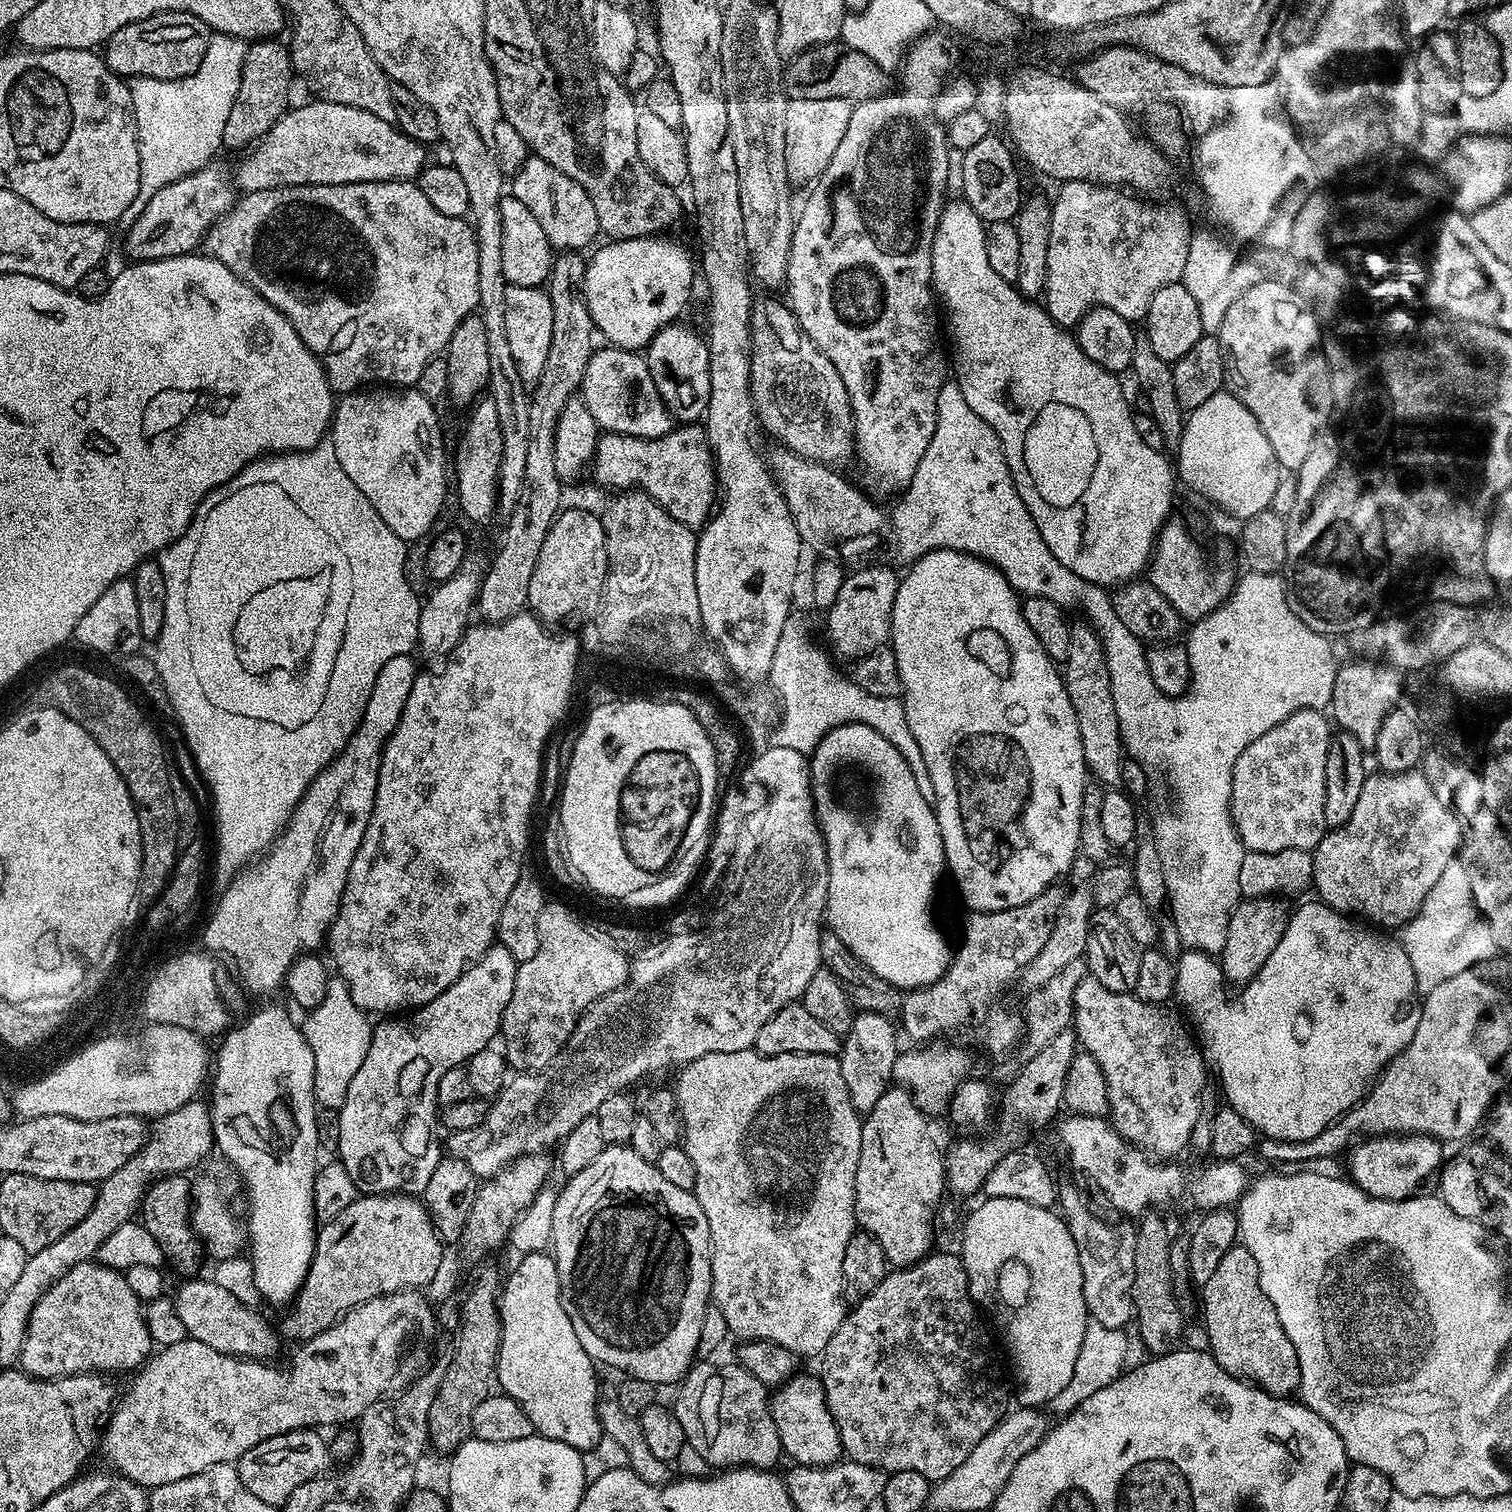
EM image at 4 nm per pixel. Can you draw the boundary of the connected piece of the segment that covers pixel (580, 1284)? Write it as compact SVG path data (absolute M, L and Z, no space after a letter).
M609 1144L598 1154L598 1159L586 1170L578 1170L578 1174L567 1177L556 1193L553 1214L553 1230L550 1248L554 1253L560 1297L562 1306L570 1318L570 1326L574 1326L574 1334L578 1334L578 1342L582 1342L582 1350L590 1354L597 1365L605 1364L608 1368L617 1368L644 1384L672 1384L683 1381L697 1359L696 1347L702 1334L702 1318L706 1314L712 1295L712 1243L710 1242L710 1226L706 1222L706 1214L696 1200L695 1191L687 1192L679 1186L673 1186L656 1168L655 1163L640 1155L634 1154L631 1146L626 1144Z

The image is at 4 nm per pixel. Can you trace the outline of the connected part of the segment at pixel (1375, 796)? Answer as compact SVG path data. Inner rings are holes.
M1423 771L1403 772L1393 776L1375 775L1369 775L1365 779L1362 794L1358 797L1350 818L1346 818L1342 826L1325 832L1322 842L1318 842L1312 852L1312 888L1320 895L1317 896L1319 903L1330 906L1336 912L1373 925L1381 924L1376 925L1381 929L1400 930L1418 911L1442 872L1457 859L1460 850L1460 824L1453 812L1442 802L1438 802L1438 794L1434 794L1434 786L1430 786Z

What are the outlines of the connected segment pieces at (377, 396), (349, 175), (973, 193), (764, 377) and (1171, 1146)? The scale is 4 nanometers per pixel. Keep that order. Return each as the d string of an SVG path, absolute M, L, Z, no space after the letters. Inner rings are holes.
M380 386L375 390L357 390L341 395L334 404L330 443L334 446L334 454L342 470L346 470L350 482L366 494L370 506L378 510L378 518L382 518L382 522L386 522L386 526L390 526L390 530L394 530L394 534L405 542L423 541L437 527L436 519L444 508L444 495L450 492L450 472L444 469L444 436L440 433L436 411L437 405L428 401L416 386Z
M309 99L309 104L289 107L258 143L248 157L234 168L234 184L241 193L258 190L274 190L282 186L306 186L307 184L349 184L350 182L378 182L379 180L412 180L419 177L426 167L425 145L401 132L395 124L382 122L366 110L354 106L342 106L338 102Z
M989 134L986 138L982 138L982 142L970 146L970 150L966 150L959 157L960 188L964 191L961 192L962 198L985 225L1003 220L1015 221L1016 214L1022 207L1020 172L1016 169L1018 160L1013 149L1003 139L1001 140L996 134Z
M753 299L750 314L750 386L752 406L761 429L777 436L779 443L794 454L806 460L818 460L821 464L840 466L843 460L854 456L852 434L852 407L848 401L848 391L830 358L818 350L818 346L802 330L791 307L783 299Z
M1090 974L1078 982L1078 988L1074 990L1074 1000L1072 1002L1072 1023L1079 1047L1090 1053L1098 1061L1098 1066L1102 1066L1102 1074L1106 1074L1106 1094L1108 1095L1108 1116L1110 1123L1115 1128L1117 1134L1128 1141L1129 1144L1139 1148L1142 1152L1147 1152L1153 1158L1176 1158L1183 1148L1187 1149L1192 1137L1194 1122L1198 1120L1202 1111L1200 1098L1204 1092L1204 1068L1206 1069L1206 1060L1194 1039L1193 1033L1184 1029L1184 1024L1176 1016L1168 1013L1167 1007L1158 1004L1147 1004L1139 1000L1137 996L1130 992L1115 992L1106 990L1102 982L1098 982Z

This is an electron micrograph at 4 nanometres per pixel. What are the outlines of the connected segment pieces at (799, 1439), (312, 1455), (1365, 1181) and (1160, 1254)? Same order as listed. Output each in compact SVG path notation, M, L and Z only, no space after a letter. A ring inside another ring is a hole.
M797 1374L789 1378L785 1384L781 1384L770 1396L770 1407L774 1426L778 1426L778 1438L785 1457L789 1456L789 1461L805 1464L811 1468L825 1468L827 1464L837 1463L844 1456L844 1447L838 1434L838 1426L828 1409L826 1394L824 1393L824 1383L820 1381L819 1375L803 1376Z
M300 1428L296 1432L266 1438L266 1442L258 1442L258 1446L246 1450L246 1454L242 1454L234 1464L238 1478L242 1478L242 1486L246 1486L250 1494L262 1498L262 1502L284 1505L290 1494L302 1486L302 1482L325 1475L333 1467L329 1441L323 1440L318 1433L316 1430Z
M1385 1134L1364 1138L1347 1153L1346 1176L1368 1196L1379 1200L1409 1200L1431 1189L1428 1188L1431 1184L1433 1187L1446 1156L1440 1148L1443 1148L1441 1141L1432 1136Z
M1157 1211L1143 1213L1136 1226L1135 1276L1131 1286L1134 1320L1138 1322L1138 1332L1143 1344L1151 1355L1164 1355L1171 1351L1182 1330L1182 1314L1172 1289L1172 1273L1169 1270L1169 1246L1171 1231L1159 1217Z

